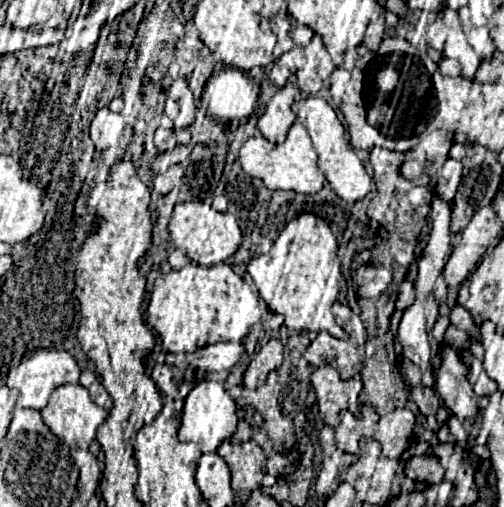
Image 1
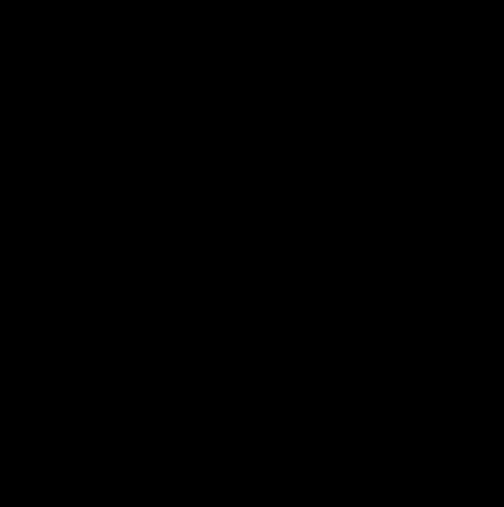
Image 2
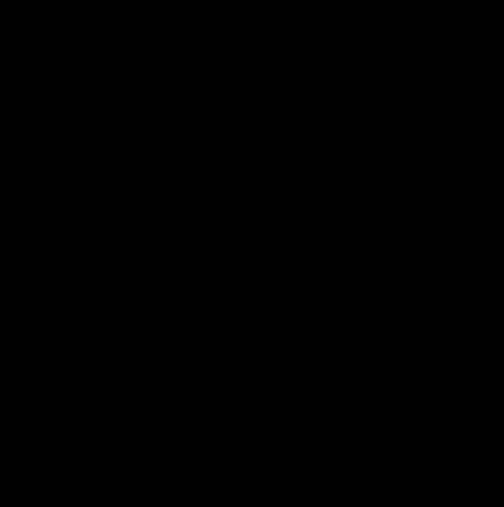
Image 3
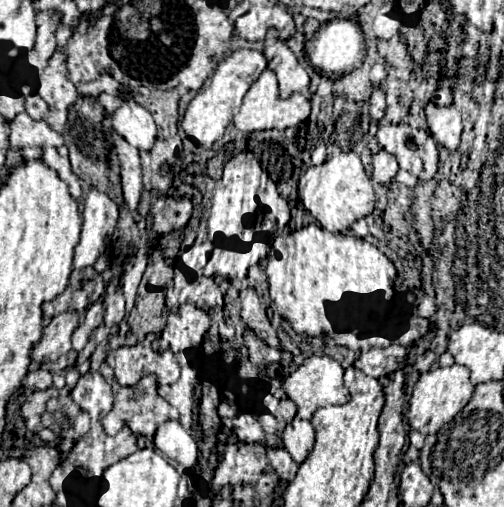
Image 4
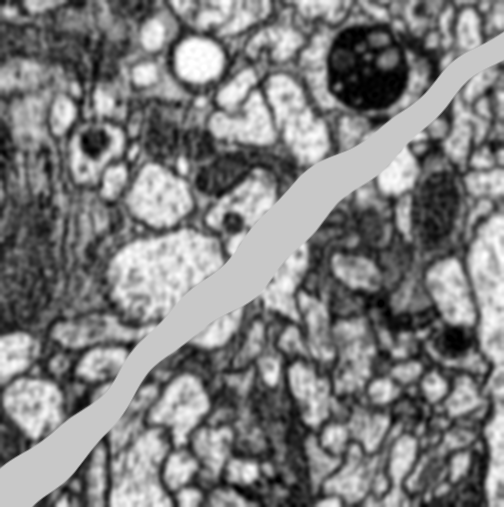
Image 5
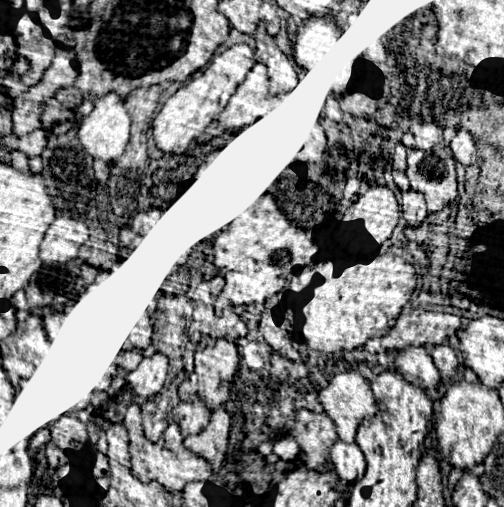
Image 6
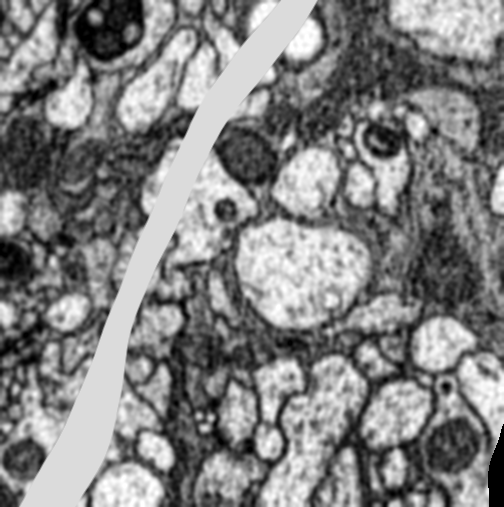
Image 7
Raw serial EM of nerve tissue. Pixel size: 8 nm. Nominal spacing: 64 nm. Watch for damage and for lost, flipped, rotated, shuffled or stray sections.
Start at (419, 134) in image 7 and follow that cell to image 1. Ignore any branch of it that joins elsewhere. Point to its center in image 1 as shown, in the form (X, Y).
(106, 127)

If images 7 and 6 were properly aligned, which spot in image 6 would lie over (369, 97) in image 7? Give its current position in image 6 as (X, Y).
(420, 126)

